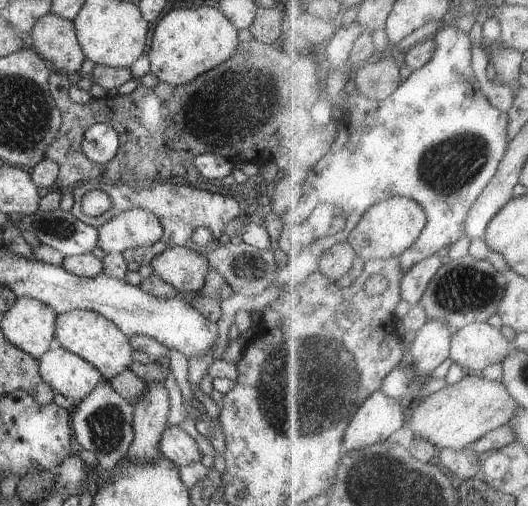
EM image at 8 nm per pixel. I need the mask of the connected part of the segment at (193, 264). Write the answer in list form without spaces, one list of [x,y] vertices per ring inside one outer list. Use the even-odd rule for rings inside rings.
[[[182,246],[165,249],[160,255],[154,257],[150,264],[155,275],[162,278],[162,281],[173,285],[181,295],[189,291],[200,292],[201,287],[204,287],[207,273],[210,271],[207,256]]]

